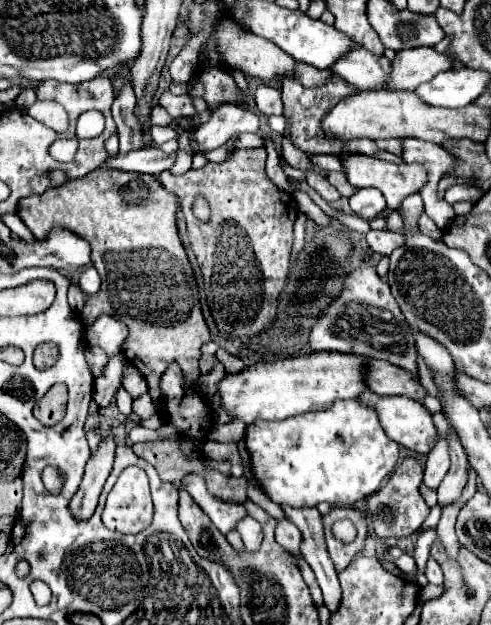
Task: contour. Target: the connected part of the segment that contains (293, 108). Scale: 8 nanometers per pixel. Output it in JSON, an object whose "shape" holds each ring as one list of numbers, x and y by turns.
{"shape":[[335,76,329,84,321,86,321,88,313,88,313,90,307,90,303,88,295,78,285,78,283,80,283,86,281,86,281,96,283,96,283,116,285,116,285,136,291,138,291,142,307,152,307,154,343,154,343,152,359,152,359,154,367,154,367,156,375,156,375,158,383,158,387,162,395,162,395,164,403,164,401,156,393,156,385,150,379,150,373,140,351,140,351,142,341,142,341,140,327,140,325,134,321,132,321,116,331,108,335,106,341,96,349,96,357,90,349,88,347,82,341,78,341,76]]}

